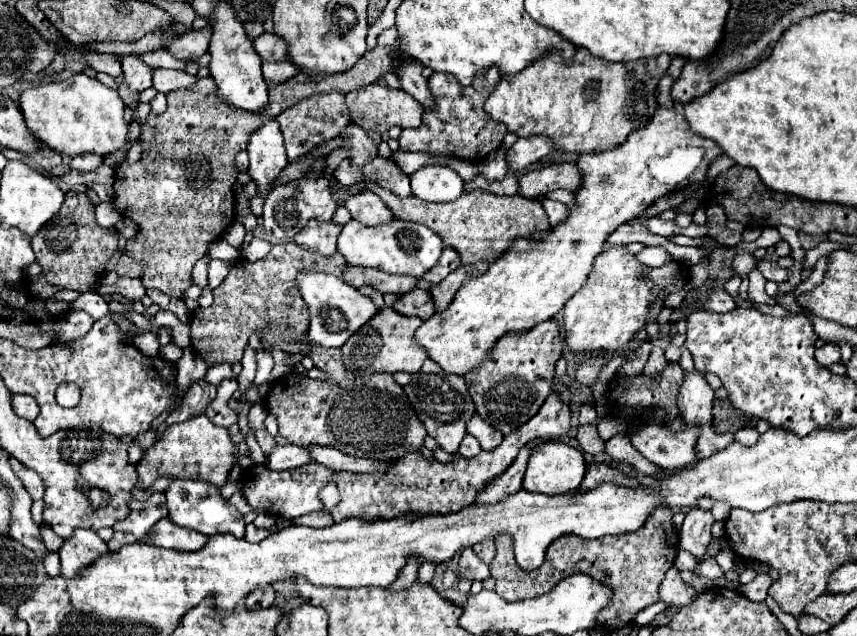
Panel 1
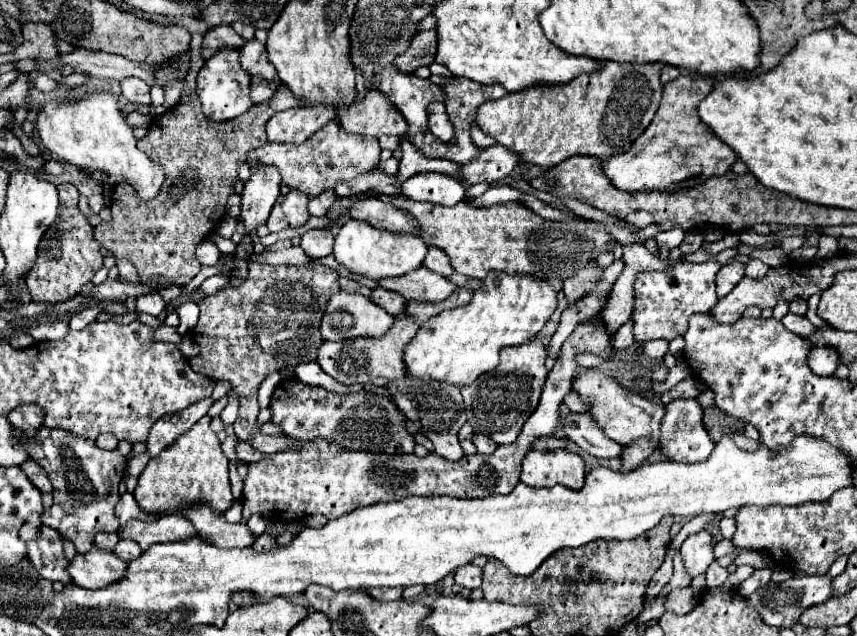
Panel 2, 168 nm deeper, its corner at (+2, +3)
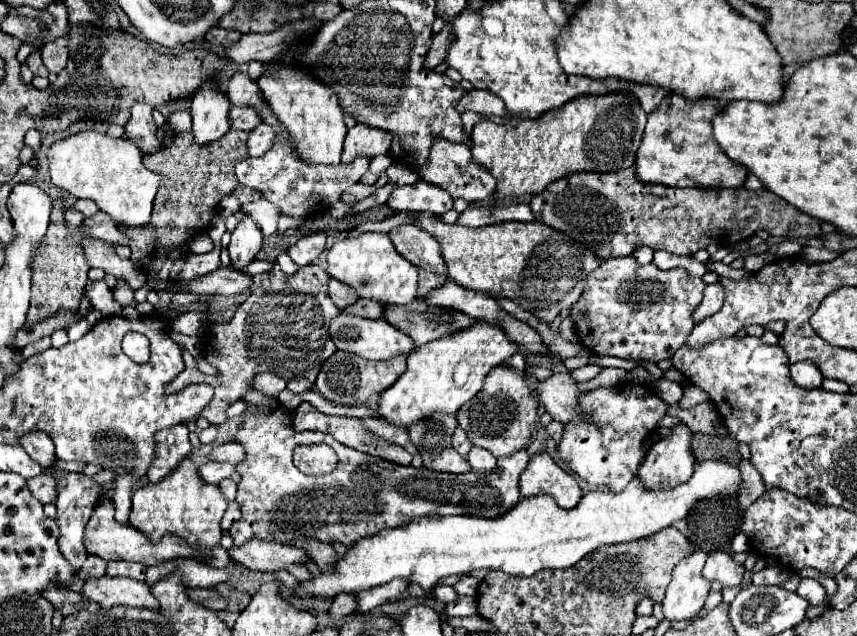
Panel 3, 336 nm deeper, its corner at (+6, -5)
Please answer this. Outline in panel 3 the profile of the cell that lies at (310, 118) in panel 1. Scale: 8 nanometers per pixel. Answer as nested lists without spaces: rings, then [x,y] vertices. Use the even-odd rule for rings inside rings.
[[[264,124],[256,126],[256,128],[250,132],[248,142],[246,142],[248,154],[250,154],[250,156],[262,156],[266,150],[270,150],[272,140],[274,140],[274,132],[272,132],[270,126],[264,126]]]

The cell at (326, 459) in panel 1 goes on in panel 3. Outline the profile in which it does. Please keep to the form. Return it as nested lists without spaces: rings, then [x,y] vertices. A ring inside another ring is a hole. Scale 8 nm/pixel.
[[[228,442],[228,444],[214,446],[212,452],[210,452],[210,460],[212,460],[212,462],[238,464],[238,462],[242,462],[242,458],[246,458],[246,452],[244,452],[242,446],[238,446],[236,442]]]

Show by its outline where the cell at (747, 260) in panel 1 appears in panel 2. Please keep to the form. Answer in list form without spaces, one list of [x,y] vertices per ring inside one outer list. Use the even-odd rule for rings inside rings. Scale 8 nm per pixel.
[[[730,262],[730,264],[722,266],[720,272],[716,274],[718,296],[724,298],[742,278],[744,278],[744,264],[742,262]]]

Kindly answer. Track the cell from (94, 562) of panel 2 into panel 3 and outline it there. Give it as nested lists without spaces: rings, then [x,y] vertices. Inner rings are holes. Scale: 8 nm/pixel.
[[[102,576],[92,582],[84,582],[84,592],[88,600],[98,602],[104,610],[114,606],[134,606],[158,610],[160,604],[152,596],[146,582],[138,582],[132,578],[110,578]]]

